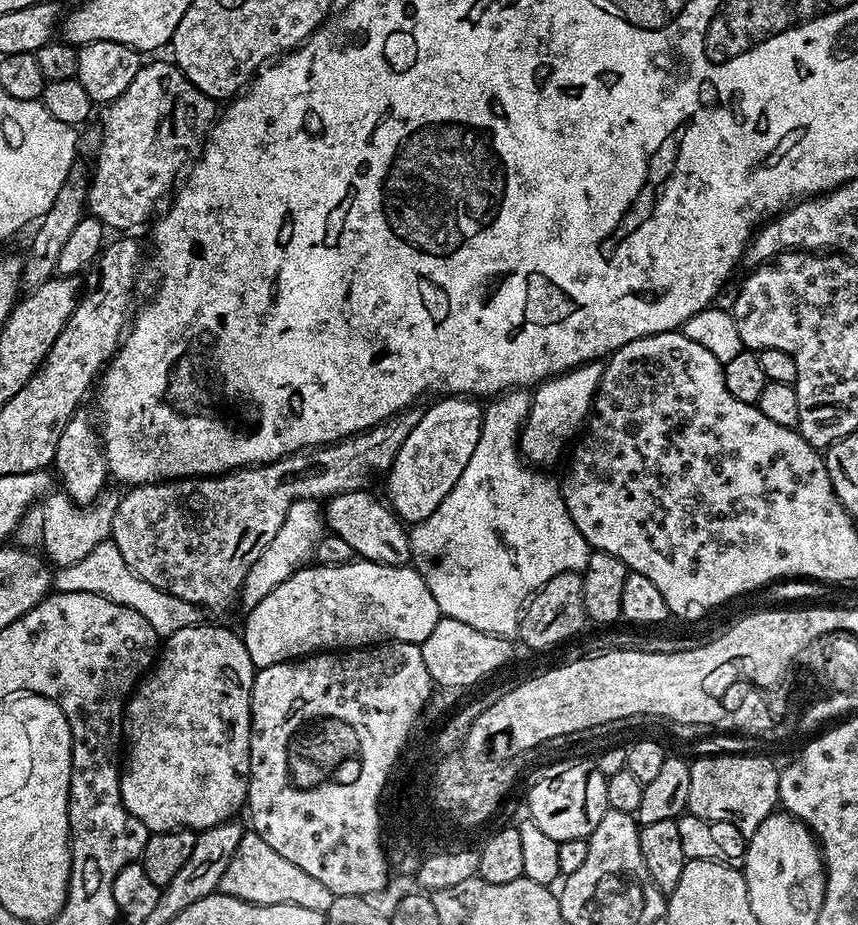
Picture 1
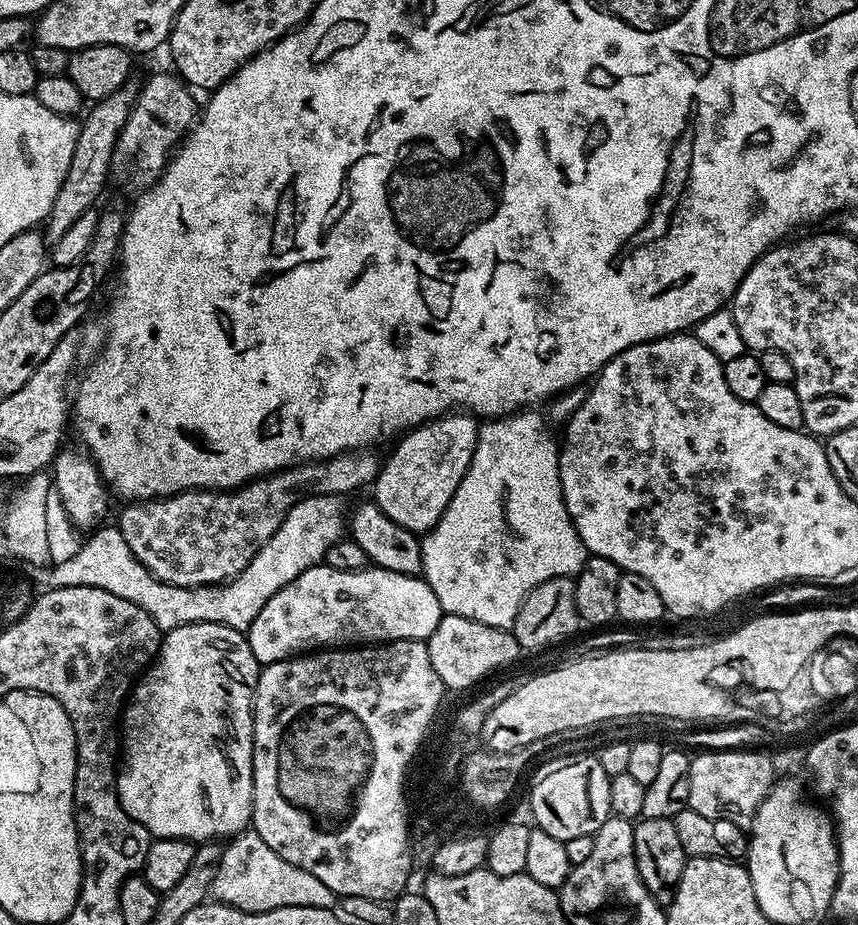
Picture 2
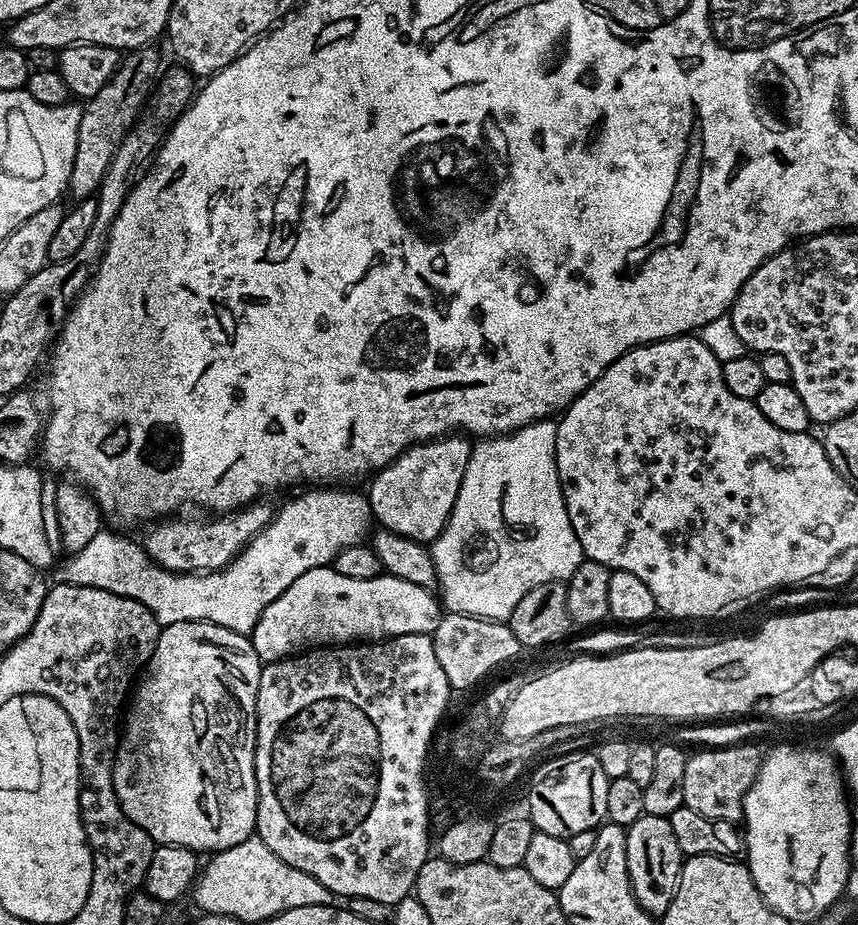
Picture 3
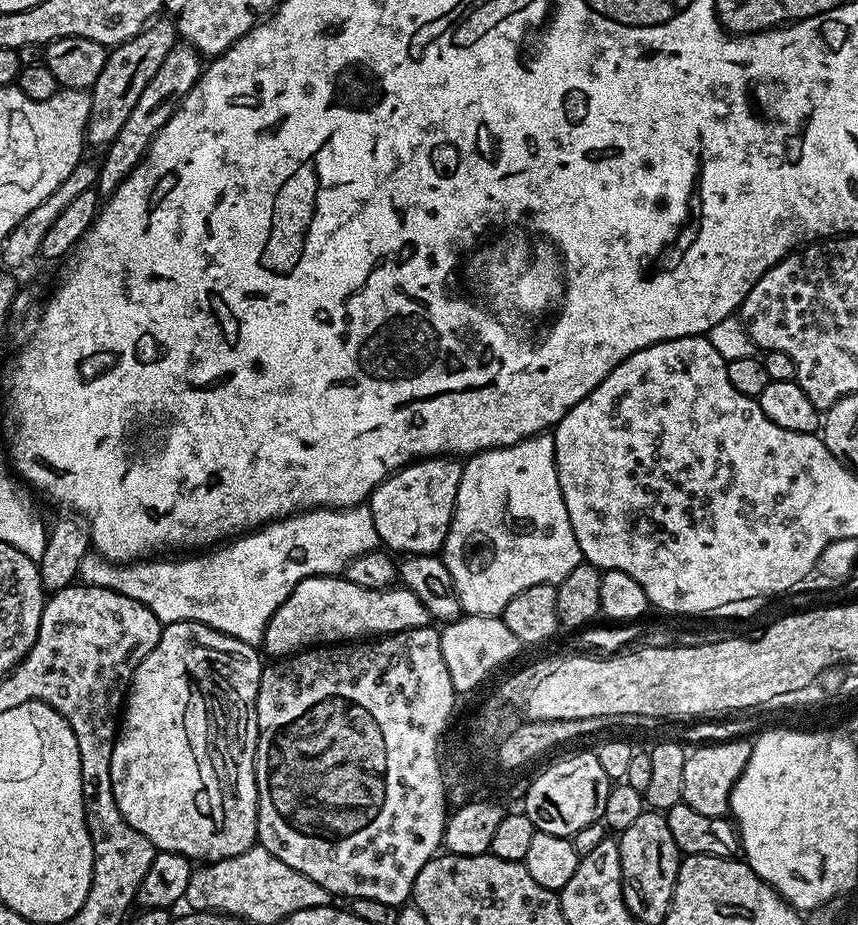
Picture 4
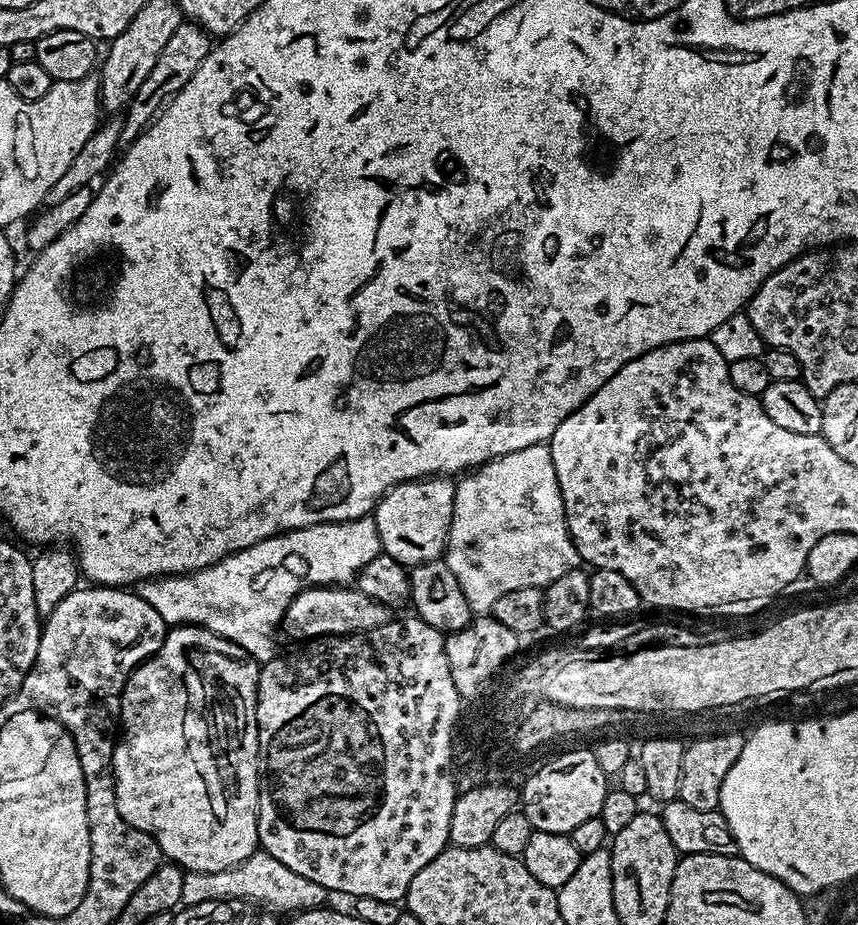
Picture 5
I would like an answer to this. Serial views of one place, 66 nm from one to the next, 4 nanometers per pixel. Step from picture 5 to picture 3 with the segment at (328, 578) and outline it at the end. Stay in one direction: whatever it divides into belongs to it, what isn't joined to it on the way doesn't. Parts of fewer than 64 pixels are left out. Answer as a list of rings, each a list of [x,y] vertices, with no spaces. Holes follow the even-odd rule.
[[[320,486],[315,490],[304,490],[312,492],[304,492],[301,496],[296,496],[284,509],[277,511],[274,518],[250,543],[236,556],[235,560],[226,565],[224,568],[219,568],[217,572],[171,572],[162,566],[158,566],[148,557],[145,552],[143,543],[132,540],[127,540],[124,536],[119,536],[116,532],[108,532],[102,530],[98,534],[94,534],[94,538],[87,546],[82,546],[82,550],[71,553],[70,558],[64,564],[64,576],[62,576],[63,583],[77,584],[78,586],[86,586],[87,588],[97,588],[98,590],[110,590],[114,594],[122,594],[126,598],[134,598],[138,602],[142,602],[142,606],[146,606],[146,610],[150,610],[150,614],[154,614],[154,618],[160,625],[173,624],[174,622],[186,622],[187,620],[205,620],[208,624],[217,624],[231,632],[242,632],[251,634],[254,626],[258,622],[258,618],[262,618],[262,610],[266,610],[266,606],[270,606],[270,602],[274,602],[274,598],[278,598],[278,594],[282,594],[282,590],[286,590],[286,586],[290,586],[290,582],[294,582],[294,578],[302,578],[302,574],[306,574],[306,570],[314,570],[315,568],[322,568],[331,565],[332,560],[339,552],[346,550],[346,546],[354,546],[361,543],[369,535],[370,527],[373,523],[374,517],[372,514],[372,507],[368,505],[368,497],[363,491],[347,492],[347,487],[344,486]]]

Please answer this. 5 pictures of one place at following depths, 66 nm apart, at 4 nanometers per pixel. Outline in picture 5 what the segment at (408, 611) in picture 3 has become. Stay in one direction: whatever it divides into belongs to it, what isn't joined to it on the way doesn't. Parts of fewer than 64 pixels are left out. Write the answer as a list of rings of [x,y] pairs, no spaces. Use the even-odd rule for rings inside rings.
[[[355,586],[306,588],[294,597],[284,615],[282,632],[296,642],[307,642],[317,636],[349,636],[352,632],[374,630],[390,619],[390,609],[366,598]]]

